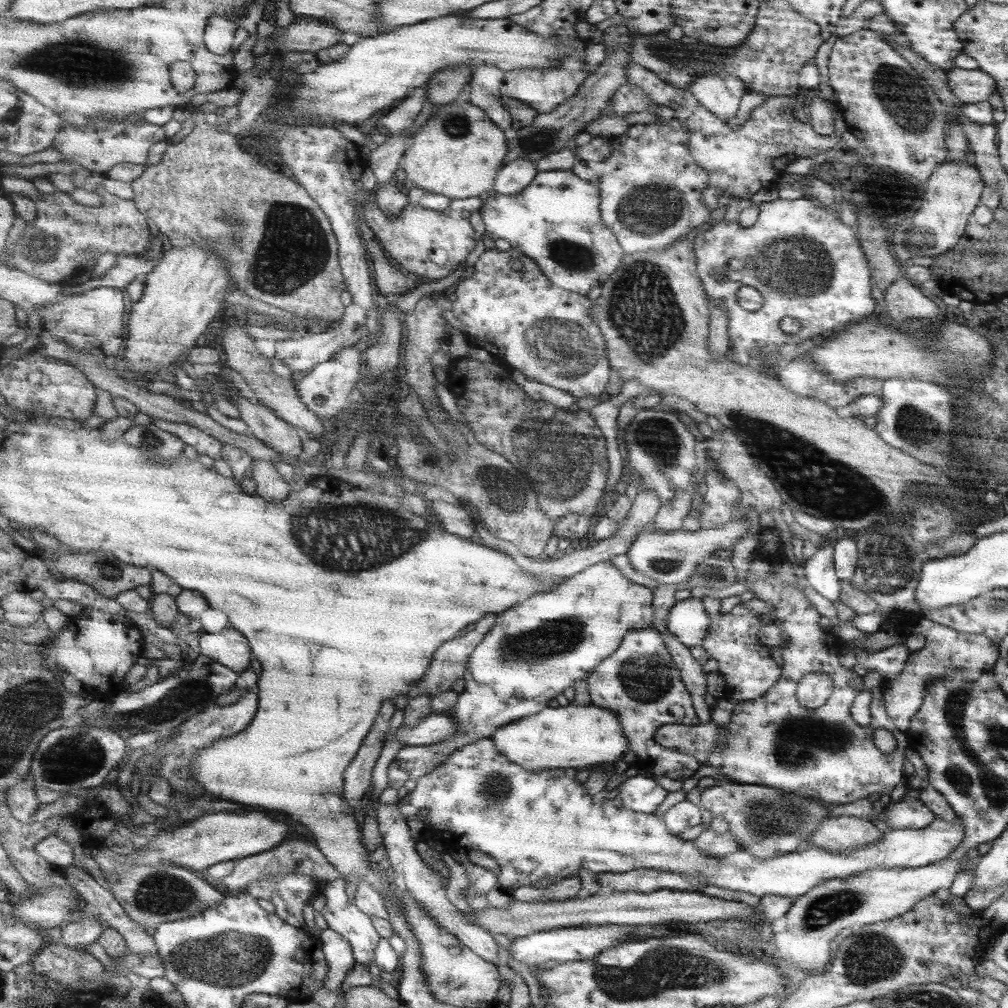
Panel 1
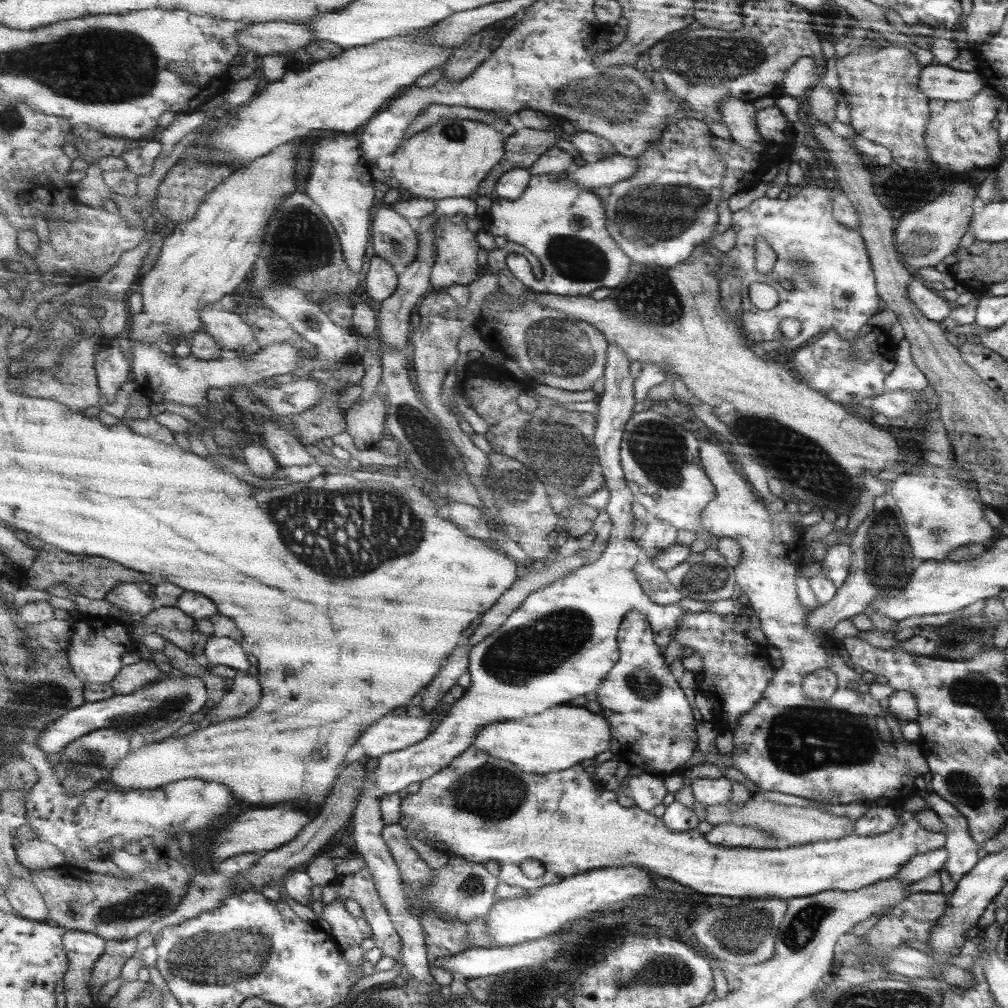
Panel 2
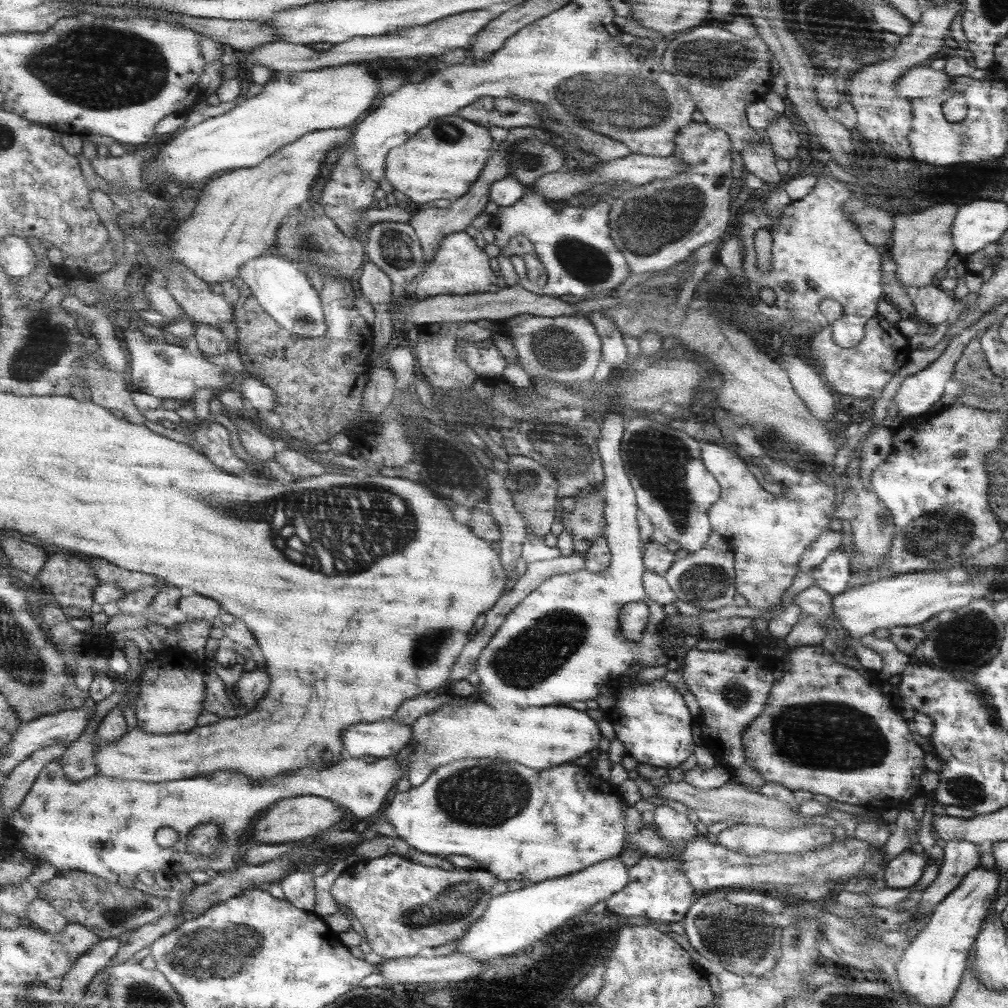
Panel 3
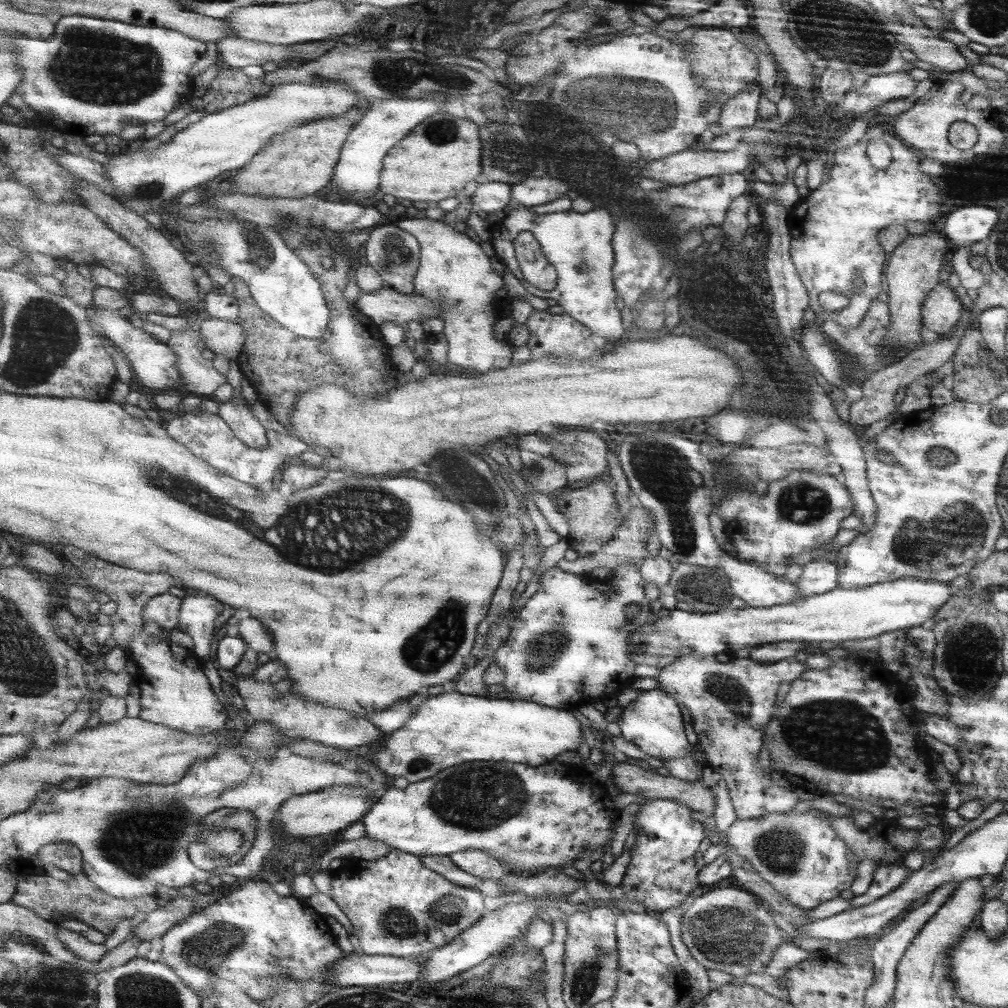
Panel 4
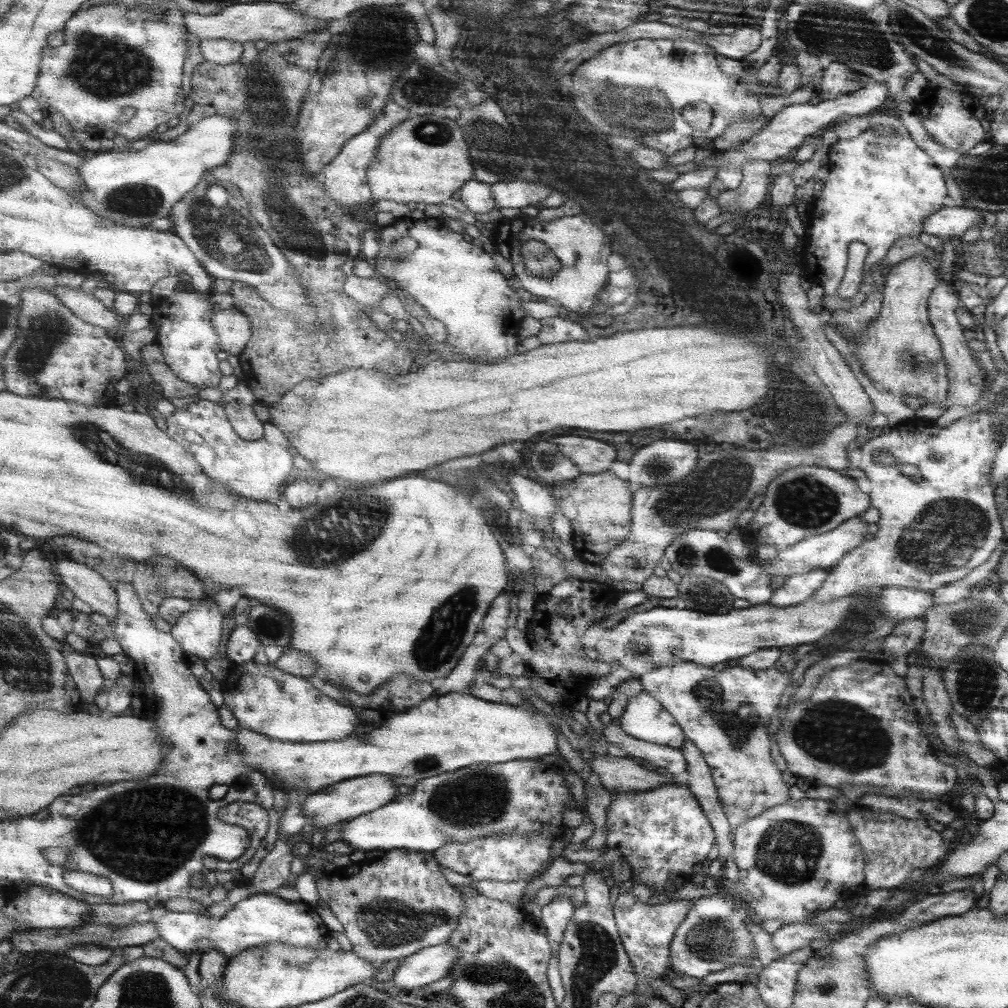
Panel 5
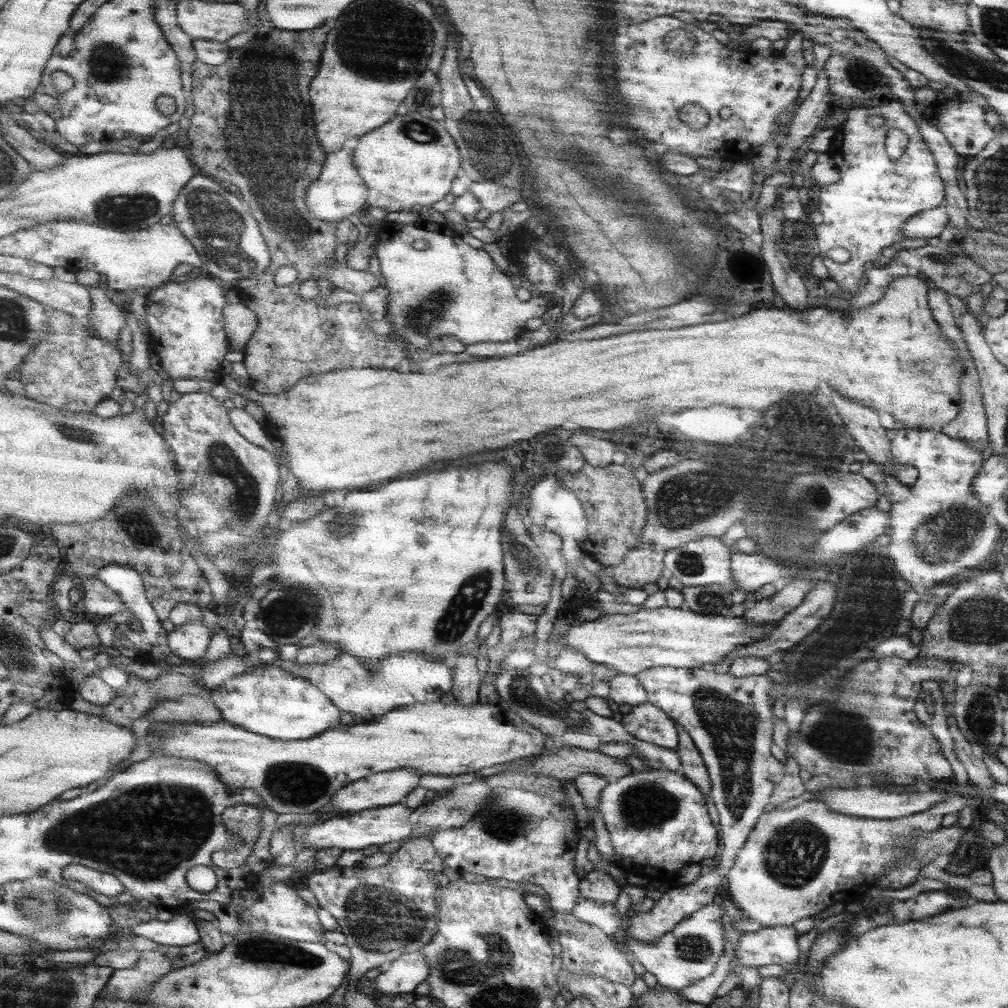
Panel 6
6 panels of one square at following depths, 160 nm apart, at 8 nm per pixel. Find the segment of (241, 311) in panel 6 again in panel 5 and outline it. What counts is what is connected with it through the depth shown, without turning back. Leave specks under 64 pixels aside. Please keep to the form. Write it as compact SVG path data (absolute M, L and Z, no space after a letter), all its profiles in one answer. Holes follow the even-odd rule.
M233 306L232 309L215 309L212 323L220 336L221 351L238 358L252 339L252 321L248 315Z

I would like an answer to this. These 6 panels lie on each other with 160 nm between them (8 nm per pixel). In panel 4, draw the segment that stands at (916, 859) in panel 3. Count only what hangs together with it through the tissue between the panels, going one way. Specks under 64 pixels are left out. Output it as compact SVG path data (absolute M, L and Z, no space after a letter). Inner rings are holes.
M902 861L889 863L887 866L878 866L873 873L872 883L869 888L859 896L852 896L848 908L860 907L864 904L869 904L869 901L877 900L903 884L907 877L908 869L902 864Z

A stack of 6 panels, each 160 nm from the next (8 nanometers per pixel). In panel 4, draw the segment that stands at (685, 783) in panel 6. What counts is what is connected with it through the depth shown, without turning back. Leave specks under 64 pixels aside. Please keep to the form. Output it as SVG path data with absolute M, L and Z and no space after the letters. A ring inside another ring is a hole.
M648 800L637 811L637 844L632 861L621 884L623 900L641 902L648 912L677 908L690 899L700 884L700 869L695 854L711 829L691 818L692 808L675 800Z

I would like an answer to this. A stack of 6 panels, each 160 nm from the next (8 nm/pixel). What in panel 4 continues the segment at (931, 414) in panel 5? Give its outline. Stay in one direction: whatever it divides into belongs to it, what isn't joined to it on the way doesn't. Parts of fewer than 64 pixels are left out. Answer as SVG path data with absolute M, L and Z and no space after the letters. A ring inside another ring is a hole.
M938 283L925 295L921 303L920 324L943 336L951 332L963 310L964 306L961 305L954 290L945 283Z

